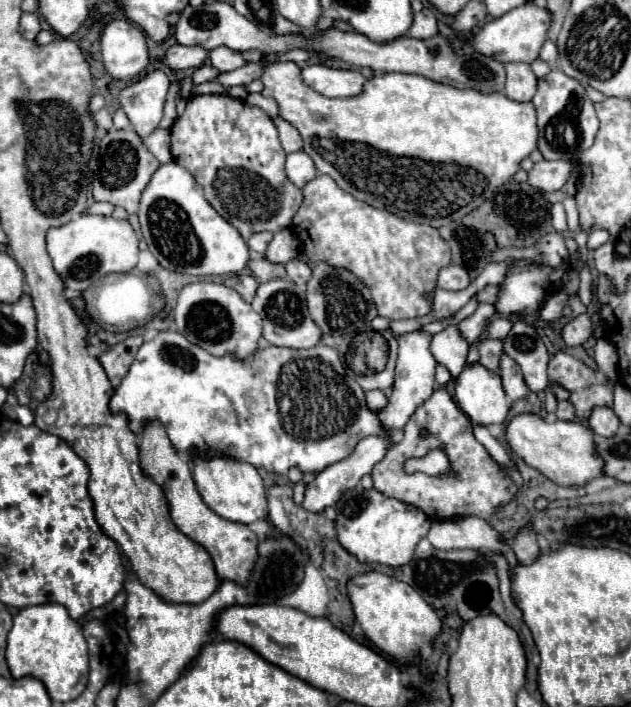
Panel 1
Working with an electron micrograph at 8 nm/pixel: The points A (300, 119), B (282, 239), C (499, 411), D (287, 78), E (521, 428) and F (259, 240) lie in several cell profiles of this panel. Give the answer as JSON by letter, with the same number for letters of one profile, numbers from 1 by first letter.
{"A":1,"B":2,"C":3,"D":1,"E":4,"F":5}

